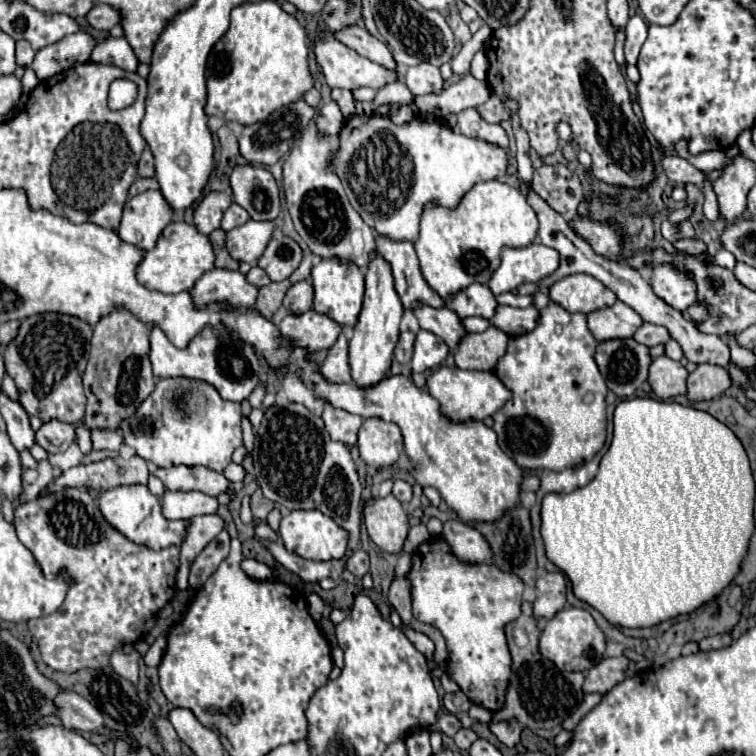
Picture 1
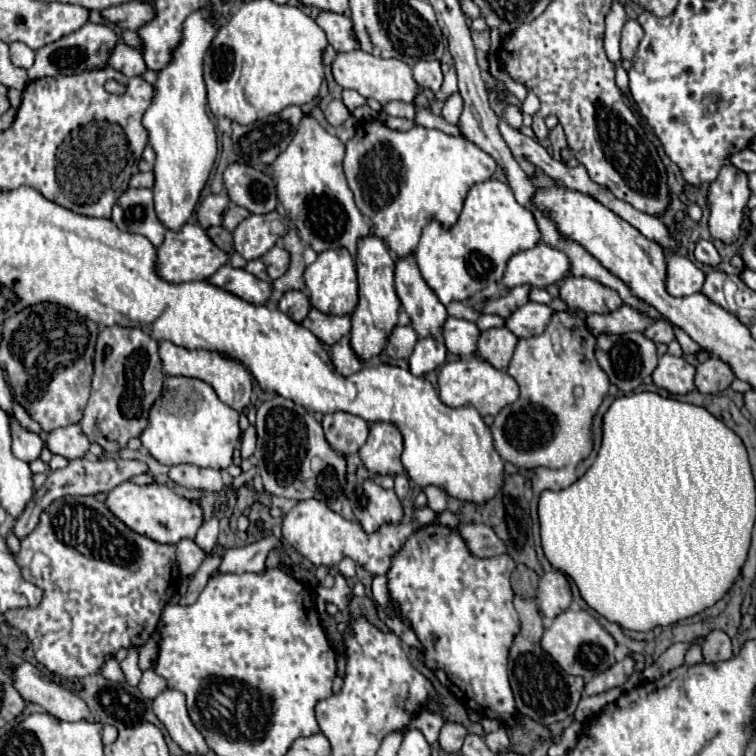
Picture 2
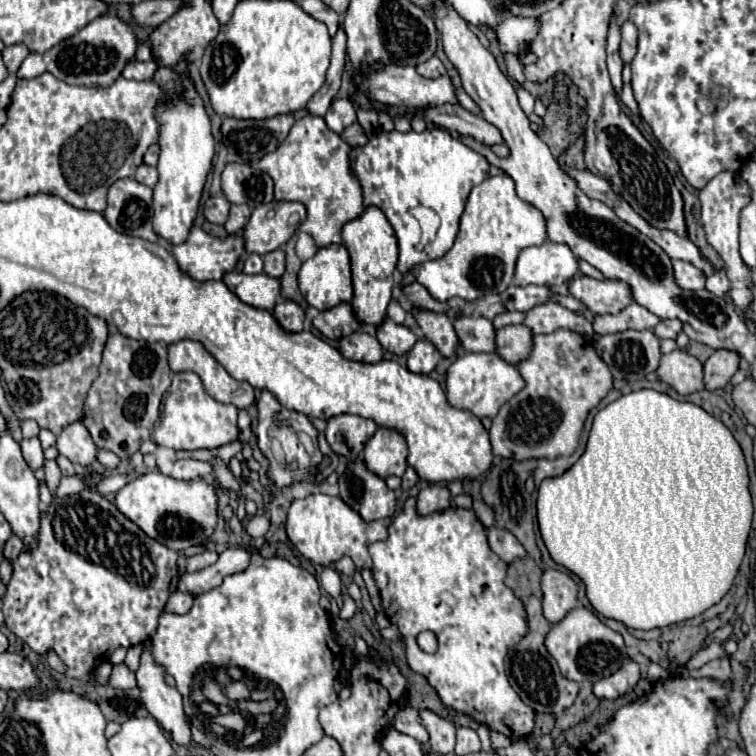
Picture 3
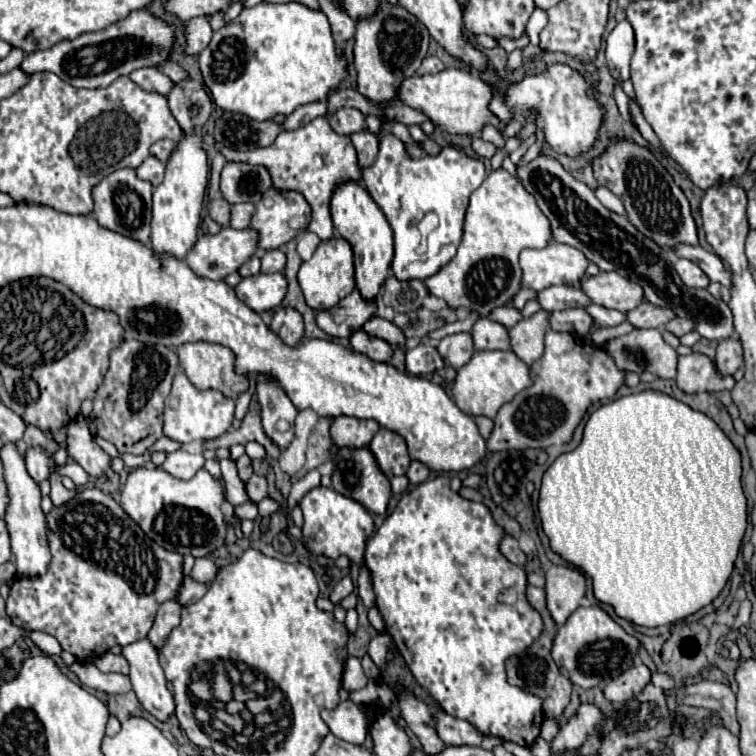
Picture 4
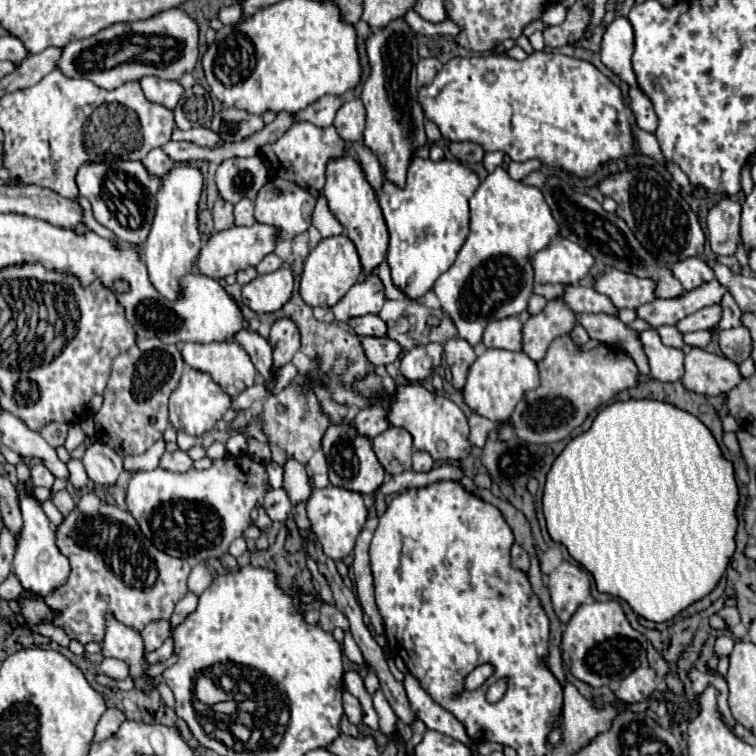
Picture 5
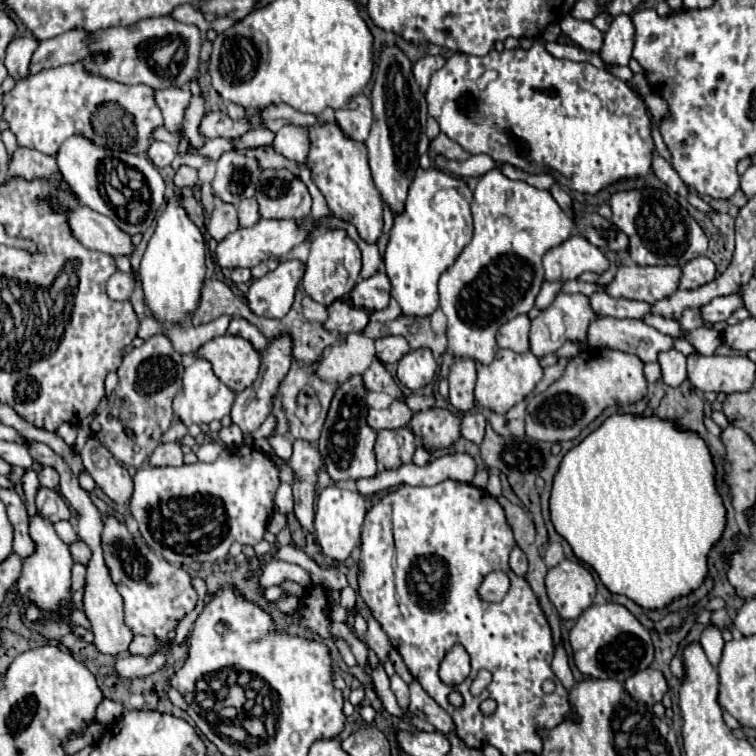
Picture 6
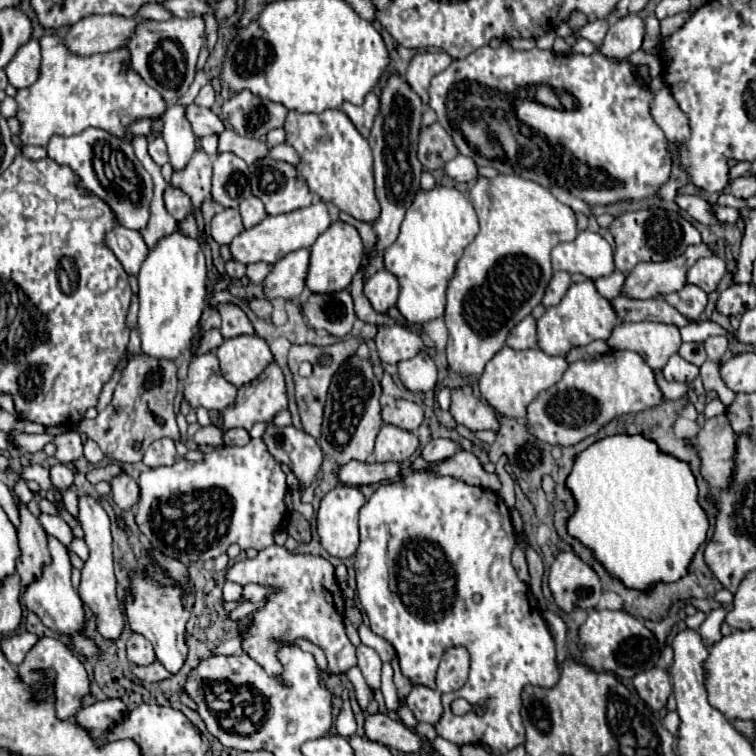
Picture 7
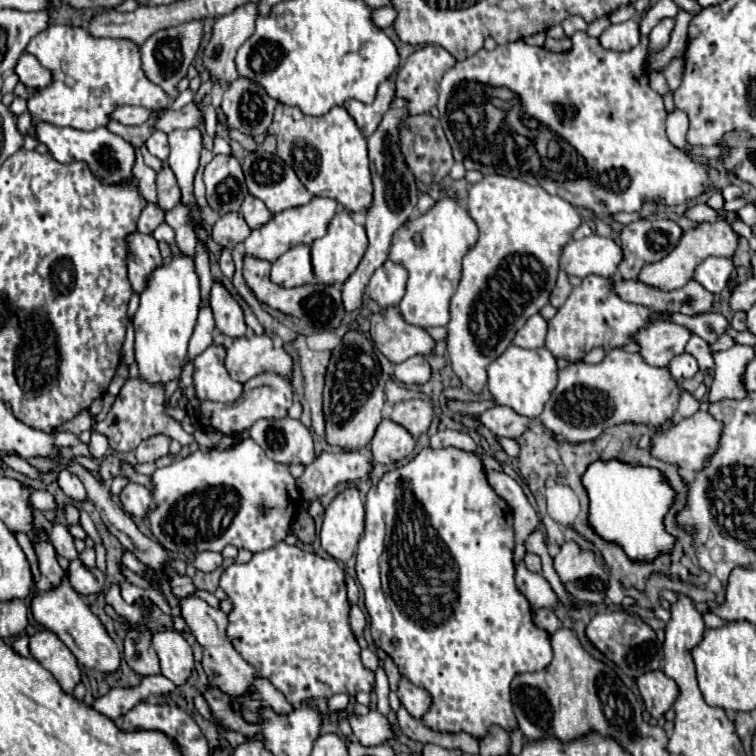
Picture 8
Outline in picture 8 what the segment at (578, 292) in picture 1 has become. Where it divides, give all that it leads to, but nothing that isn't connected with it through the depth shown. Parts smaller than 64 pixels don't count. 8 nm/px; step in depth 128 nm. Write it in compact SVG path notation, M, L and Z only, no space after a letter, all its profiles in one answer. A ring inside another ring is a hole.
M722 212L724 214L724 220L718 220L714 224L698 224L694 230L686 230L680 244L660 262L654 262L654 264L646 264L640 274L638 274L638 280L644 282L646 286L652 286L652 288L658 288L658 290L678 290L682 288L688 280L692 280L692 274L694 274L694 268L706 260L708 256L726 256L726 258L732 258L734 250L736 250L736 244L738 244L738 236L732 232L728 220L732 220L736 214L734 212Z

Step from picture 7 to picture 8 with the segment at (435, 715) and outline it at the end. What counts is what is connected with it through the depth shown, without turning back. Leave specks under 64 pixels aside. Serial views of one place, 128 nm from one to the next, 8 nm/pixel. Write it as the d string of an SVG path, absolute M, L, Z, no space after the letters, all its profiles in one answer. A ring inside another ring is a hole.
M402 678L400 680L400 686L398 686L398 696L400 696L400 702L404 704L404 708L414 714L414 718L422 718L430 706L432 706L432 696L428 694L426 688L420 688L420 686L414 686L410 680Z

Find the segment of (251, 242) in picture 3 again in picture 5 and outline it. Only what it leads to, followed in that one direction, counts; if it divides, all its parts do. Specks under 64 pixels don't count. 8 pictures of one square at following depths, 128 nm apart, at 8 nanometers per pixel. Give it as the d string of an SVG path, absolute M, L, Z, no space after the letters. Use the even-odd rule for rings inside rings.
M272 178L256 196L256 222L274 226L278 230L278 240L292 240L294 236L308 230L308 226L311 225L314 204L316 204L316 200L308 190L292 184L290 180Z

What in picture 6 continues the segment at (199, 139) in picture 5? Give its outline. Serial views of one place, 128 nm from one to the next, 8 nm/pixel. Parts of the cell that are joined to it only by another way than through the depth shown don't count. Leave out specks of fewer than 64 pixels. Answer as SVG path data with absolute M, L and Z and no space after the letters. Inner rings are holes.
M158 128L154 140L162 140L162 142L168 142L168 144L174 144L176 146L182 140L182 134L180 132L170 132L166 128Z

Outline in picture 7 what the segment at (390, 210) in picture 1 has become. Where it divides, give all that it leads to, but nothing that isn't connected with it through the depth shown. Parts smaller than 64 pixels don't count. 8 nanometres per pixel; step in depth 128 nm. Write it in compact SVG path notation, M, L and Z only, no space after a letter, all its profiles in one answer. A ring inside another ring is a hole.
M434 186L432 190L418 190L412 206L406 210L404 224L396 242L384 252L384 266L398 278L400 296L396 308L414 324L426 324L444 316L446 284L452 278L454 266L464 248L478 234L478 218L470 198L454 186Z

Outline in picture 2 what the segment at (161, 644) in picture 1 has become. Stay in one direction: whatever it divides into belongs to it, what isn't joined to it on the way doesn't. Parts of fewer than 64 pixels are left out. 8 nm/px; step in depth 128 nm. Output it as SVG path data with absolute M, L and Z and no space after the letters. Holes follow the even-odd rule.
M150 638L142 648L140 648L140 668L142 670L148 670L154 666L158 658L158 638Z

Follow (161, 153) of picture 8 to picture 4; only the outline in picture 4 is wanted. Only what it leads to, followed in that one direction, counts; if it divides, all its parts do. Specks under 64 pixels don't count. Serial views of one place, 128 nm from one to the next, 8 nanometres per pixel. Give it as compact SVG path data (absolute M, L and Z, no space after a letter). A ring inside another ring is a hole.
M150 156L136 168L136 174L138 174L138 178L148 180L152 186L158 186L160 180L164 178L164 164L160 160L156 160L154 156Z

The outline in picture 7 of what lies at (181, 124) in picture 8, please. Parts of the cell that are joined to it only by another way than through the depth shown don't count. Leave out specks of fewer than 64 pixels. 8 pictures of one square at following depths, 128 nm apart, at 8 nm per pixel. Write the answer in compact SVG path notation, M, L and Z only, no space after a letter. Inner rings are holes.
M190 104L188 106L188 120L190 120L192 130L198 138L218 136L224 132L224 122L220 120L220 116L216 116L208 108L200 108L196 104Z

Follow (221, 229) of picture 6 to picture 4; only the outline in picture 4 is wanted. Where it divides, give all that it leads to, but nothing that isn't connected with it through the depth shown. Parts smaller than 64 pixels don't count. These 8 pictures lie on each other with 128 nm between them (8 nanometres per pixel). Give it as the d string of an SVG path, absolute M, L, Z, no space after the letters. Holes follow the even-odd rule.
M224 198L212 200L210 206L208 206L208 214L220 226L228 226L228 222L230 222L230 204Z

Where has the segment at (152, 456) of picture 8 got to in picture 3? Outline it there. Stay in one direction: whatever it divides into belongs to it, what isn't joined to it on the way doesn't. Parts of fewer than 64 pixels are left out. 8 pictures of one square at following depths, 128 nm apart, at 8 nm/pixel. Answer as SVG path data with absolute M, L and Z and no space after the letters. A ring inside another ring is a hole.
M178 460L174 462L174 468L172 468L172 478L176 480L194 480L194 478L204 478L204 476L210 476L212 474L212 466L206 464L206 462L200 462L200 460Z

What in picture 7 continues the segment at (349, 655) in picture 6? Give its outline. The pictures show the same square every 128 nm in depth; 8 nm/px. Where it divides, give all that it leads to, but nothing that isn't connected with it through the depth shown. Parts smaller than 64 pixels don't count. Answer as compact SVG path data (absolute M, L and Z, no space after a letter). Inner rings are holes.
M354 666L346 673L355 689L355 696L362 710L367 710L371 700L368 686L358 666Z

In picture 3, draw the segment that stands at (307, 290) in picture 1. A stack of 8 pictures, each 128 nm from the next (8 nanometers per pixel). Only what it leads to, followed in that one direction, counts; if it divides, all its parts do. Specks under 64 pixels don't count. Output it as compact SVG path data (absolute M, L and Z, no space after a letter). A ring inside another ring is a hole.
M280 300L274 306L274 316L288 332L300 332L304 326L304 310L292 300Z

